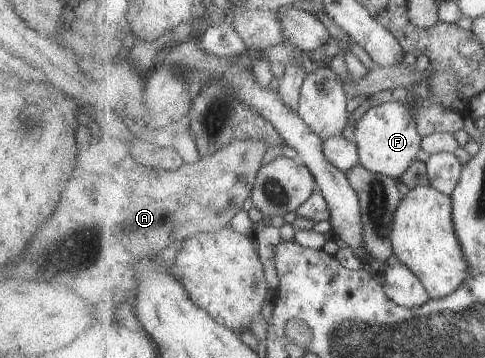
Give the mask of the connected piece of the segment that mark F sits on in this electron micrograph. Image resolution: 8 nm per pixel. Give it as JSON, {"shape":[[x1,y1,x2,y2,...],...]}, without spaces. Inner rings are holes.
{"shape":[[400,102,380,103,363,114,353,131,353,141,360,150,361,166,371,172,398,179,416,161,422,137,410,106]]}

